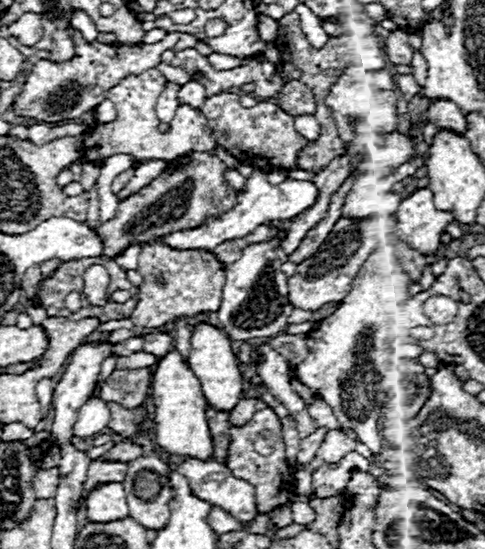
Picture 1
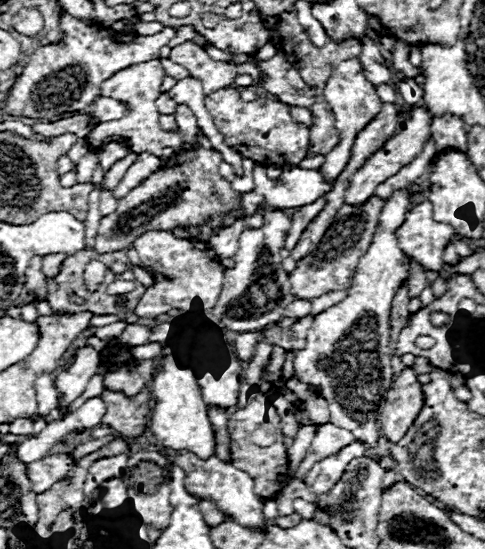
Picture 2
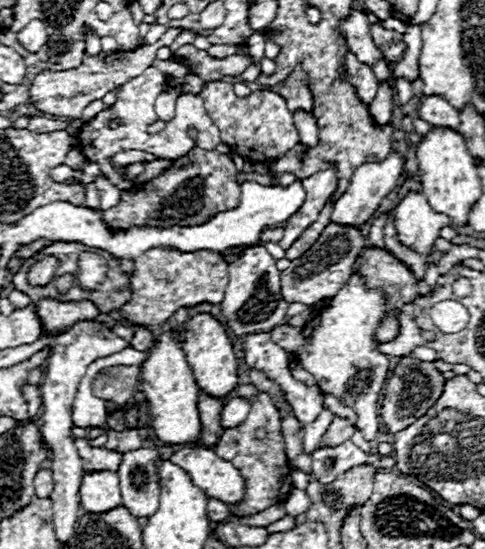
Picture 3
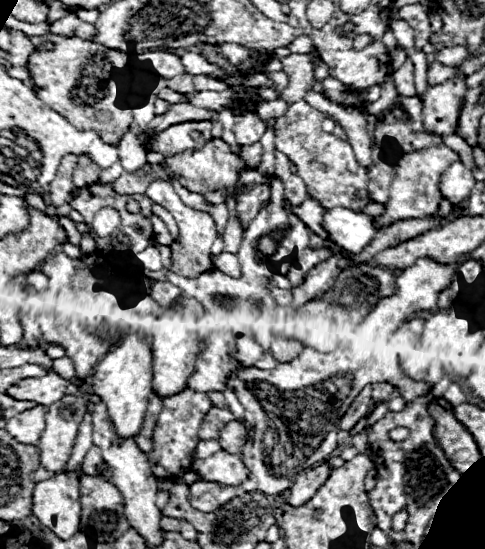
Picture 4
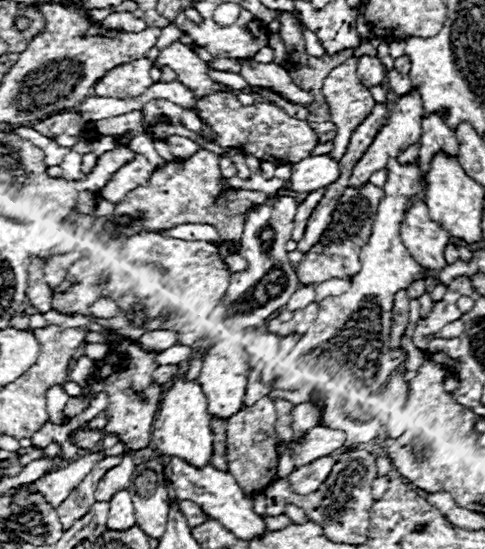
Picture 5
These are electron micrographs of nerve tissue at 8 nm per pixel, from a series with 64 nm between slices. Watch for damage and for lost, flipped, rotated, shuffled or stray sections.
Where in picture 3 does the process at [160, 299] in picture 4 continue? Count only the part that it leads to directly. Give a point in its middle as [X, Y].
[143, 341]

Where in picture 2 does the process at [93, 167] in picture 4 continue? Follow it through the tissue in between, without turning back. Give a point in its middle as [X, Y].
[51, 267]

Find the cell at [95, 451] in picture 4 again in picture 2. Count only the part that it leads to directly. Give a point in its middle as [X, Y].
[211, 514]

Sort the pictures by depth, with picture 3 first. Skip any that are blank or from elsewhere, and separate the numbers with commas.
3, 1, 2, 5, 4

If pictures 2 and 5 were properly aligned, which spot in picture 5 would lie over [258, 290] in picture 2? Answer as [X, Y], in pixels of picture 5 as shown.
[265, 283]

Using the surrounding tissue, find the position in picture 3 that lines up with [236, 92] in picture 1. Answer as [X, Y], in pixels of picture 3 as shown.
[234, 84]

